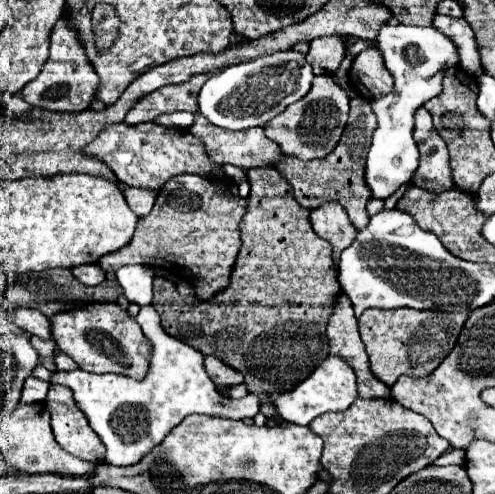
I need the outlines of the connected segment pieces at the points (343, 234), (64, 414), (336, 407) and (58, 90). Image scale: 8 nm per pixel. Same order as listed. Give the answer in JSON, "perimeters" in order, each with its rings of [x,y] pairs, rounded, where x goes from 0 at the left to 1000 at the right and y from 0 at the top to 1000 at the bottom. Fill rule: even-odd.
{"perimeters":[[[[655,411],[626,427],[626,451],[634,472],[642,472],[642,480],[667,488],[675,504],[671,520],[683,532],[687,512],[719,480],[719,460],[711,455],[699,423],[691,423],[687,411]]],[[[103,777],[93,804],[93,824],[105,840],[105,872],[113,893],[145,921],[206,937],[210,901],[198,881],[178,864],[170,836],[154,824],[143,787]]],[[[663,723],[626,763],[618,763],[594,791],[570,796],[562,804],[549,804],[549,812],[558,816],[562,836],[598,860],[622,860],[630,848],[638,848],[651,836],[663,832],[695,832],[703,828],[715,808],[723,804],[719,796],[719,763],[711,743],[691,731],[687,723]]],[[[125,34],[101,71],[101,115],[89,128],[81,152],[44,180],[44,196],[61,213],[105,225],[105,229],[162,229],[178,221],[178,213],[190,204],[190,192],[198,180],[194,156],[198,152],[190,148],[170,107],[170,95],[158,83],[154,63],[145,63],[137,55],[133,34]]]]}

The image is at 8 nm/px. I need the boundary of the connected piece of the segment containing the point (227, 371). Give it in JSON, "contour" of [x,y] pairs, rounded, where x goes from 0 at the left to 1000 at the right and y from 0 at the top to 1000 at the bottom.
{"contour":[[[416,719],[412,723],[412,747],[420,751],[424,767],[440,783],[469,783],[469,779],[481,779],[481,775],[493,771],[493,763],[481,751],[473,751],[461,739],[453,739],[444,727],[436,727],[428,719]]]}

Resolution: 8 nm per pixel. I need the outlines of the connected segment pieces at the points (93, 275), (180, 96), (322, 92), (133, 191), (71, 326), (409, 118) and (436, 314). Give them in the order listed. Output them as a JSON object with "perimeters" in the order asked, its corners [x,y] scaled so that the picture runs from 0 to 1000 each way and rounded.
{"perimeters":[[[[170,536],[170,540],[154,540],[145,545],[145,557],[170,573],[170,577],[194,577],[210,569],[210,549],[198,536]]],[[[396,152],[376,168],[364,172],[335,172],[315,184],[307,184],[299,196],[287,196],[275,204],[275,217],[267,217],[255,233],[259,253],[311,245],[323,229],[347,229],[347,225],[400,225],[400,188],[412,164],[424,152]]],[[[638,152],[630,180],[622,192],[614,192],[606,204],[590,209],[574,229],[558,233],[537,257],[537,273],[558,285],[578,314],[606,318],[614,326],[638,322],[638,318],[659,318],[683,289],[699,245],[703,245],[703,217],[707,217],[707,196],[699,180],[679,172],[667,152]]],[[[259,379],[251,387],[251,399],[255,399],[255,411],[259,419],[279,435],[279,439],[291,439],[303,431],[311,407],[315,407],[315,391],[303,387],[303,383],[283,383],[283,379]]],[[[194,613],[141,634],[121,634],[101,646],[117,706],[145,723],[170,751],[246,755],[287,767],[299,751],[307,698],[291,682],[283,658],[238,621],[238,613]]],[[[812,47],[772,51],[772,59],[764,59],[760,99],[772,107],[776,128],[796,156],[796,192],[792,204],[752,209],[764,257],[739,318],[739,374],[760,403],[780,403],[824,370],[844,338],[844,298],[832,281],[836,225],[893,184],[893,152],[901,136],[925,132],[925,107],[917,87],[877,55],[828,55]]],[[[739,626],[723,646],[723,662],[756,763],[792,783],[808,759],[832,759],[832,763],[869,759],[917,702],[941,642],[945,634],[893,634],[893,630],[840,630],[840,626],[796,626],[796,630]]]]}

